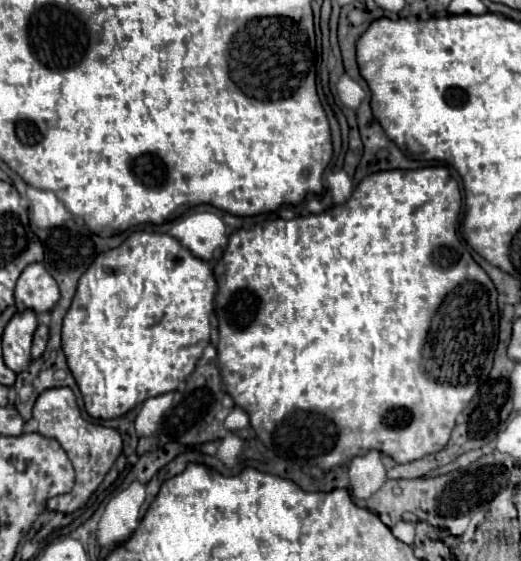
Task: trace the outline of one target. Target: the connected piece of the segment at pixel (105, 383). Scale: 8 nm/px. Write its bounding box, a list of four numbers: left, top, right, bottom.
[61,231,217,419]

